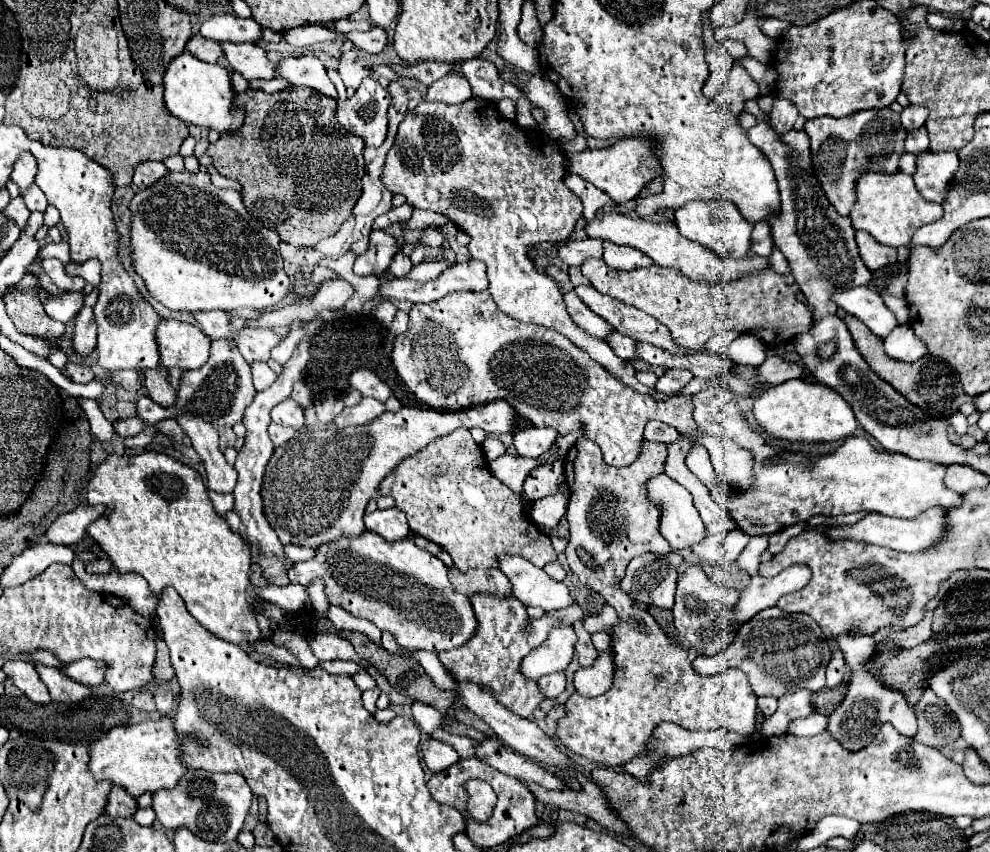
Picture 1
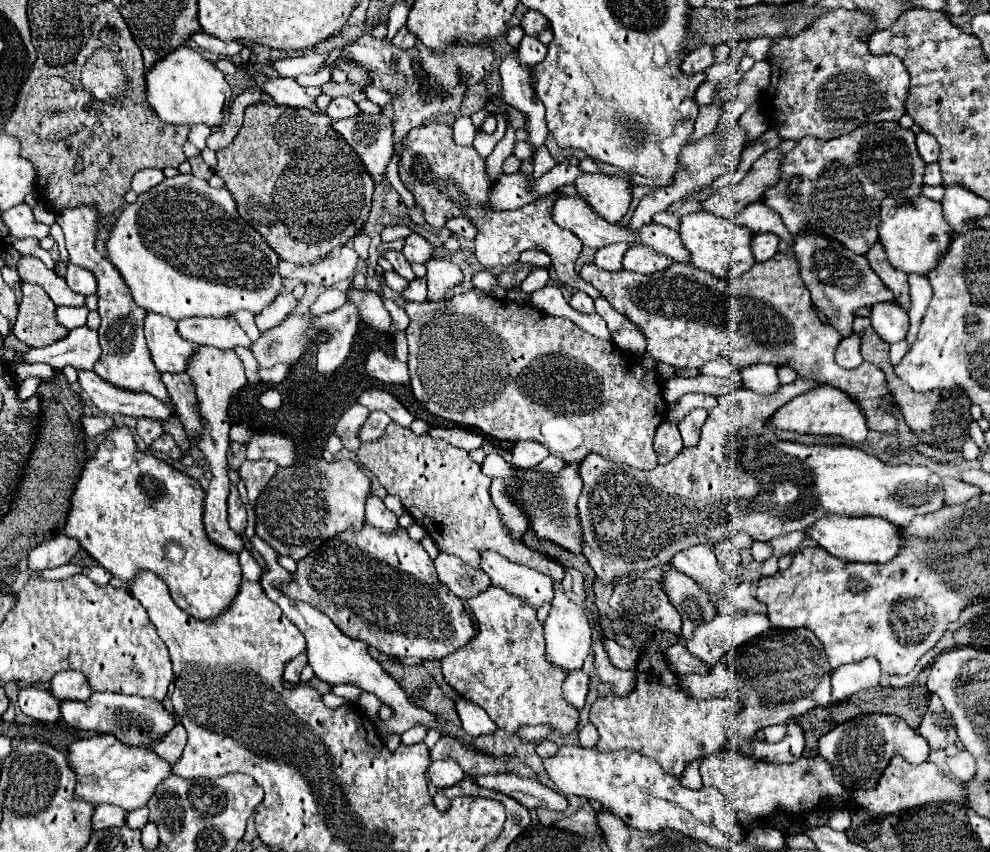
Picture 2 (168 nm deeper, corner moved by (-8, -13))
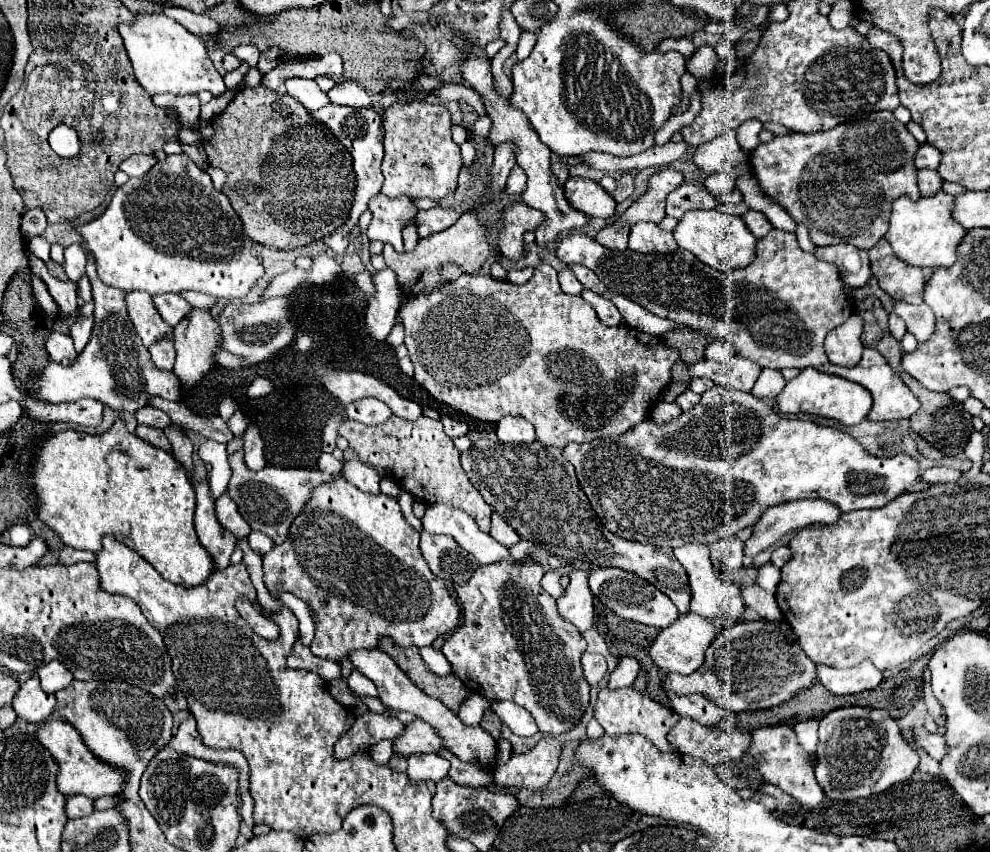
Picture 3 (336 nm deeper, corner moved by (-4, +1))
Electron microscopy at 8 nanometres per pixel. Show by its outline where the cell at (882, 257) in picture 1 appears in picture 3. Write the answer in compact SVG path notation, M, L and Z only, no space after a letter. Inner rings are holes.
M882 238L870 254L872 276L878 280L878 286L894 300L902 300L908 304L922 304L924 302L924 286L926 278L922 268L910 266L896 258L890 248L890 242Z

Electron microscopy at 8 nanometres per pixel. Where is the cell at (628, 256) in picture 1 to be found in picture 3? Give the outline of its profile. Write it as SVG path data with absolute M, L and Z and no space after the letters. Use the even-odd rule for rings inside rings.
M638 222L636 226L632 226L628 248L642 254L652 254L652 252L664 254L678 250L672 232L666 232L658 224L650 222Z

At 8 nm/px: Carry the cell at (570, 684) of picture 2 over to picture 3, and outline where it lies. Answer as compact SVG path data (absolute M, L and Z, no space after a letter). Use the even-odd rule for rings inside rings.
M584 652L584 654L582 654L582 666L584 666L584 676L586 676L586 680L588 680L592 686L598 684L598 682L604 678L606 670L608 670L604 656L600 656L600 654L590 654L590 652Z

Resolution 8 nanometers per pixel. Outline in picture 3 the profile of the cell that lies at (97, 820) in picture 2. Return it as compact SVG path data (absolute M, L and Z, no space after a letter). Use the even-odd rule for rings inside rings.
M68 796L64 810L66 810L68 818L88 816L88 814L94 812L94 800L86 798L86 796Z

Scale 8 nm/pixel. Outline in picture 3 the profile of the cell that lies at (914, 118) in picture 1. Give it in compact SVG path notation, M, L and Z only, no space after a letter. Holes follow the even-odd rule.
M920 144L920 150L914 158L914 164L918 168L928 168L928 170L936 170L940 164L940 150L936 150L932 144Z

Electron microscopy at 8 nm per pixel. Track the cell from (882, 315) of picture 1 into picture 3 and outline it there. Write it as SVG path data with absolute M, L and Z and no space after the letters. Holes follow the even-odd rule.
M894 302L894 314L898 314L906 322L908 332L914 334L918 342L926 342L928 338L932 338L936 318L932 310L928 310L928 306L924 304L912 306L906 302Z

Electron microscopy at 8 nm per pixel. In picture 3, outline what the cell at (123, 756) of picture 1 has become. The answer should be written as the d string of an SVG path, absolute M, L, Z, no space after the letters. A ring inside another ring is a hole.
M46 720L38 730L36 730L38 740L42 746L52 754L54 762L58 764L58 774L56 774L56 786L64 796L72 794L84 794L88 798L100 798L100 796L114 796L124 788L124 774L122 770L116 770L110 764L104 764L94 758L90 750L86 750L86 744L82 742L80 734L62 720Z

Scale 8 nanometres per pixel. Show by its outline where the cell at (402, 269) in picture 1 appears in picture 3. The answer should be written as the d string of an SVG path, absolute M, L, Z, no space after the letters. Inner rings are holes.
M382 192L370 198L368 208L372 212L372 222L366 230L368 240L380 240L392 244L396 252L404 252L402 246L402 230L406 222L414 222L418 214L418 206L412 198L388 198Z

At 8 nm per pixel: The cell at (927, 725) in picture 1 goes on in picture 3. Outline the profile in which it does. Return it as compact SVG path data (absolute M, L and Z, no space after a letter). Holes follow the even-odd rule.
M924 670L924 700L926 700L926 708L928 712L934 716L938 726L944 726L944 710L940 706L940 702L934 698L932 694L932 686L930 686L930 670Z

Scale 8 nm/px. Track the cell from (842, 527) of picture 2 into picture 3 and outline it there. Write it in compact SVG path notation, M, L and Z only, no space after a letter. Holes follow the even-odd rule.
M796 500L796 502L782 502L780 506L772 506L772 510L766 510L760 520L752 526L752 536L744 542L746 556L756 556L758 552L774 546L786 532L796 532L806 526L814 524L836 524L840 518L840 510L824 500Z

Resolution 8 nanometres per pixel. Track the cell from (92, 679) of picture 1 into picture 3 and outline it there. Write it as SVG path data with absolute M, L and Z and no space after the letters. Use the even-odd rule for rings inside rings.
M52 660L46 666L40 666L38 668L38 678L40 678L42 688L46 692L58 692L60 688L66 688L74 682L72 672L64 664L60 664L58 660Z

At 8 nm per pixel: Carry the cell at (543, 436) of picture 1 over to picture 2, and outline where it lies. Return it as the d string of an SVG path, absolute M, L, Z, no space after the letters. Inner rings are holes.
M516 442L512 450L512 464L518 468L534 468L548 456L550 452L538 442Z

